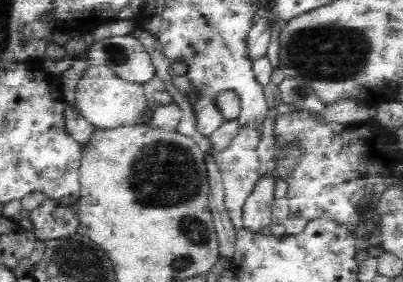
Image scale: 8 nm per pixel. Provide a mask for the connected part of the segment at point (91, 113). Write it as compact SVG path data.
M89 64L75 87L77 109L95 128L135 124L134 119L146 101L142 85L122 80L107 64Z

